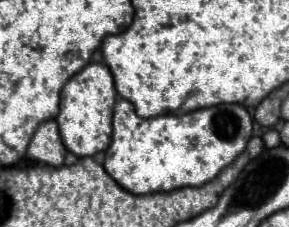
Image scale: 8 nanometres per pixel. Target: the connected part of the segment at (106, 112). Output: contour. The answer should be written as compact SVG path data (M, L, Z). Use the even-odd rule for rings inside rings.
M90 63L78 71L62 89L60 113L56 117L62 143L78 157L94 155L108 149L112 139L112 109L116 103L116 89L110 69L104 63Z

